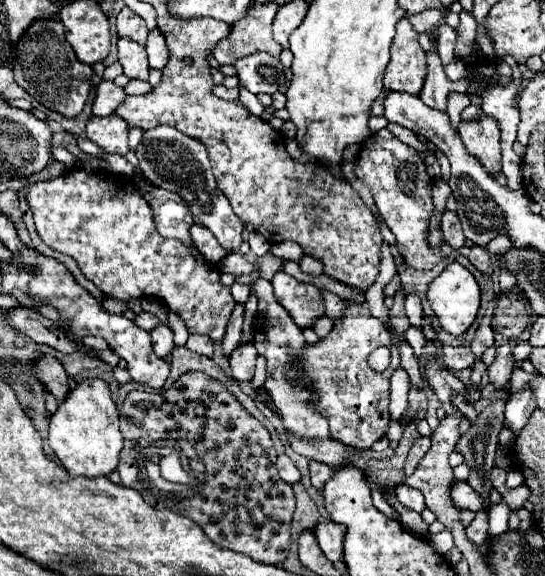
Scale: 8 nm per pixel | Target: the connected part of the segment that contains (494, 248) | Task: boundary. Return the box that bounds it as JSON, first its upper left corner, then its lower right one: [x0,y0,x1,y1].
[487,233,512,257]

